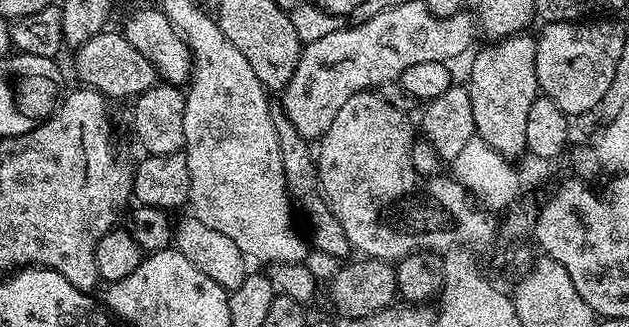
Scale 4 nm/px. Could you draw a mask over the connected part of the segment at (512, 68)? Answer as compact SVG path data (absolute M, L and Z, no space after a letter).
M521 32L484 44L488 46L482 47L480 51L477 49L471 55L471 58L473 57L472 67L468 70L468 80L466 80L474 112L475 137L490 144L490 148L494 148L494 152L498 152L503 158L509 160L516 160L516 157L520 153L523 155L527 149L526 119L530 112L530 104L534 104L534 100L540 94L540 85L536 75L536 38L530 35L531 33Z

